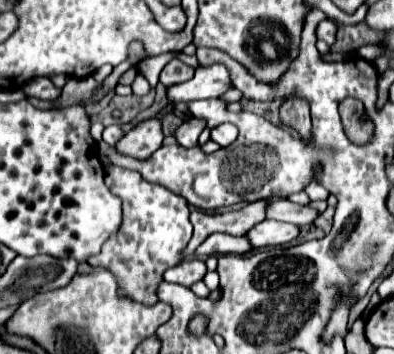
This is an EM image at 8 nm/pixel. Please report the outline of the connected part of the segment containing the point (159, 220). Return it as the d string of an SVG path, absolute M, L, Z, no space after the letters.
M121 166L107 168L105 184L123 200L123 224L119 232L103 244L101 252L89 258L89 264L111 270L125 296L133 296L133 300L143 304L155 304L155 290L163 280L163 272L181 262L181 250L191 240L193 226L189 222L189 204L183 196L151 184L143 180L139 172Z

